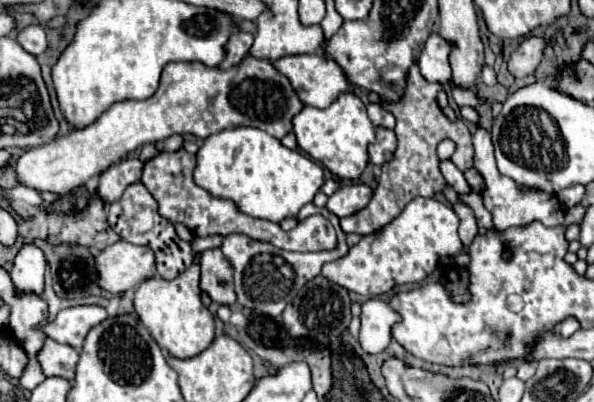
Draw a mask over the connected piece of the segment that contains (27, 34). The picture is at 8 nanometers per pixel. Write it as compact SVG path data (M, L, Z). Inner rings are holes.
M29 24L23 30L17 32L17 40L19 44L31 52L33 56L39 56L41 52L45 52L47 48L47 40L45 40L45 30L39 24Z

